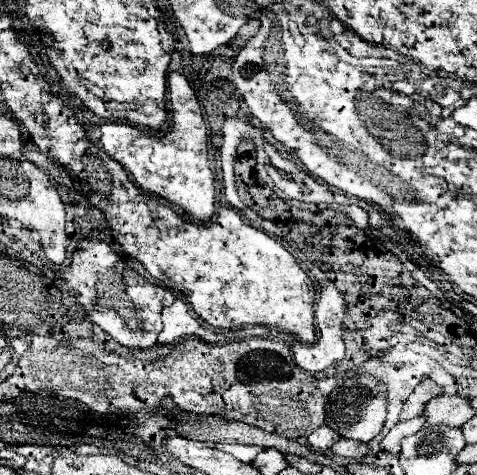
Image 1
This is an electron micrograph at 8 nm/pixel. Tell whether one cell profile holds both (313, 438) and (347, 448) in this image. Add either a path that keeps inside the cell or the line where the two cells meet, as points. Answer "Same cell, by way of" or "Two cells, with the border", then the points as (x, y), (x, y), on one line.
Two cells, with the border (330, 453), (331, 448), (341, 438)

